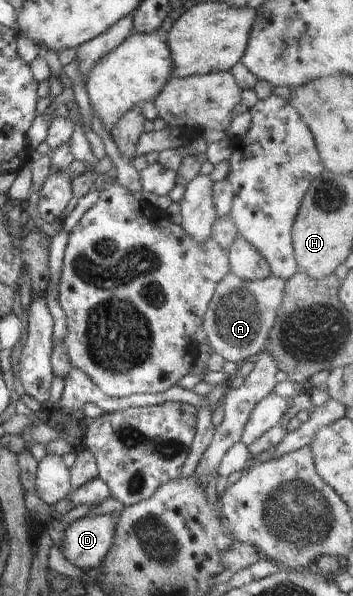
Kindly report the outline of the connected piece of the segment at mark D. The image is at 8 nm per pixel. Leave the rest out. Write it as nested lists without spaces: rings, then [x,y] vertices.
[[[109,513],[67,523],[62,549],[65,560],[81,570],[99,567],[113,544],[117,523]]]

